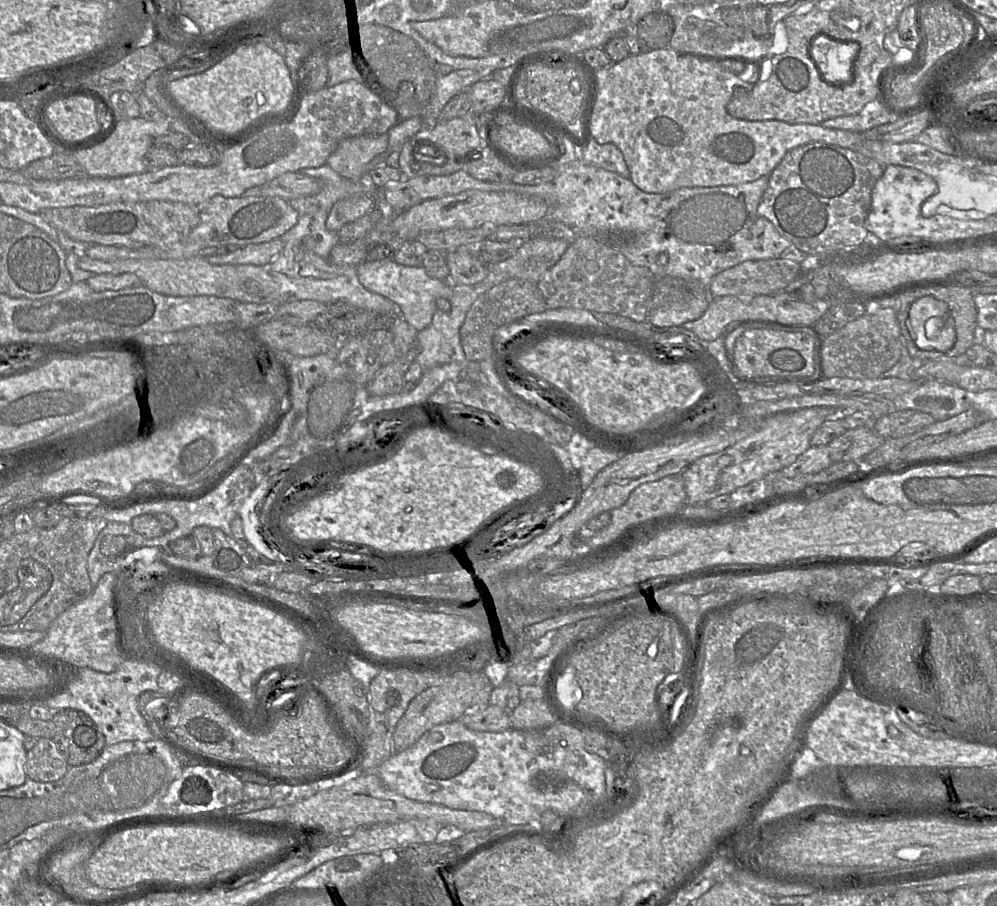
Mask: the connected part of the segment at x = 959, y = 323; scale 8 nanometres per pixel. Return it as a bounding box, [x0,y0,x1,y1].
[914,285,978,357]

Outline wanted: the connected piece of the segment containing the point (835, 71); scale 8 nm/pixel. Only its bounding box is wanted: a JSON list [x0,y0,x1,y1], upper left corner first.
[816,36,857,87]

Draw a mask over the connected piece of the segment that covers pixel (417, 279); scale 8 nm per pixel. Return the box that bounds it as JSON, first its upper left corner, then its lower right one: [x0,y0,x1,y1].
[356,259,452,331]

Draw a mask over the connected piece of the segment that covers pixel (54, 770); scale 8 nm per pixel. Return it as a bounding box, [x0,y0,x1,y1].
[25,738,70,782]

